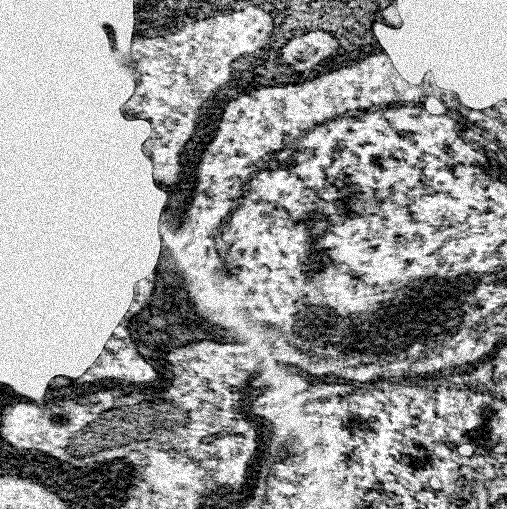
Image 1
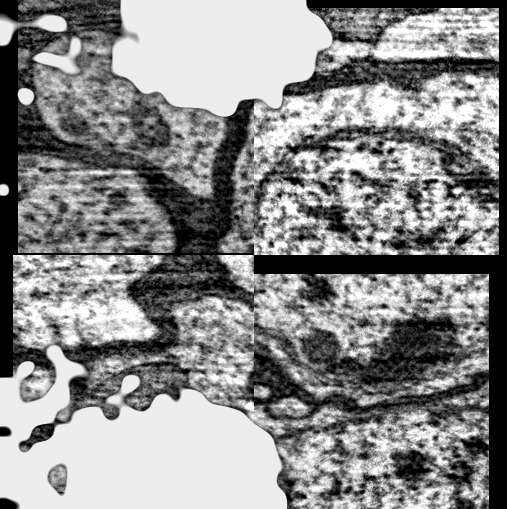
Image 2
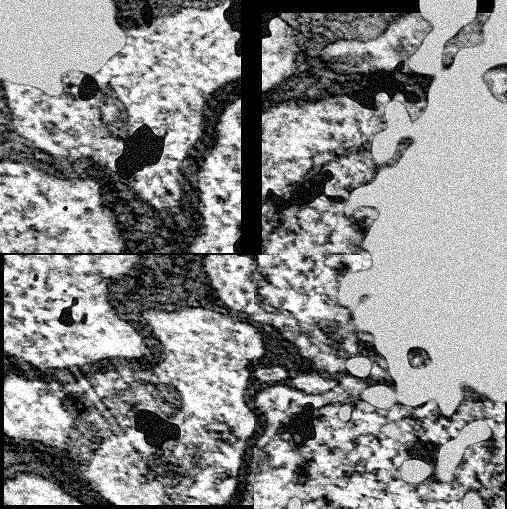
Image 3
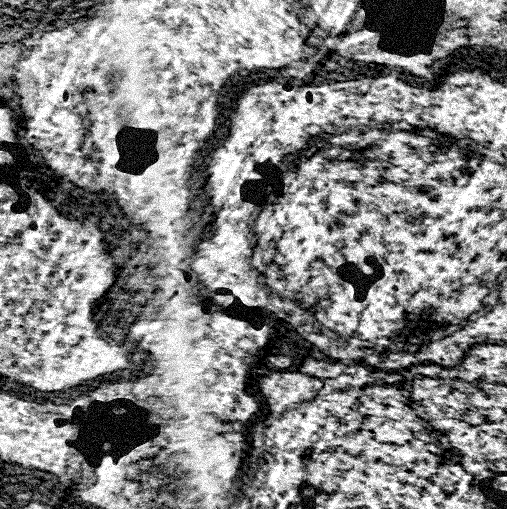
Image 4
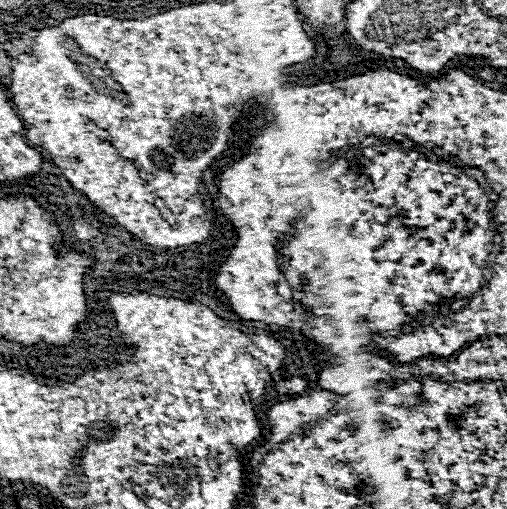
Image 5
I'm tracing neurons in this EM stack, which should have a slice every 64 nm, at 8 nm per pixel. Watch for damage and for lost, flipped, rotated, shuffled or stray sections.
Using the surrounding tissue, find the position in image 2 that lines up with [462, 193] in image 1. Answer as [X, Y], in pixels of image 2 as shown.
[441, 213]

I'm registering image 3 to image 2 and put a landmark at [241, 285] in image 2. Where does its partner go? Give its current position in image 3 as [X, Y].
[227, 302]

